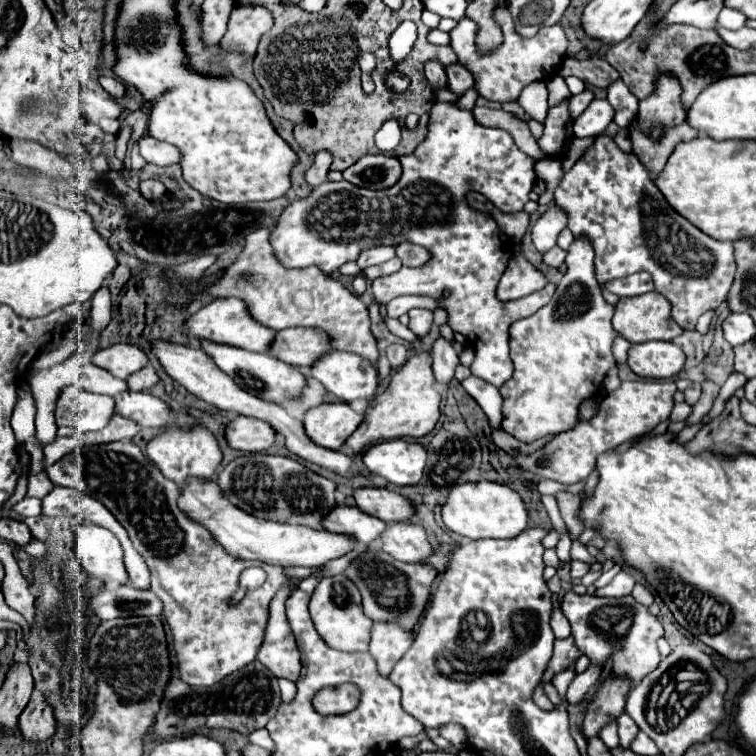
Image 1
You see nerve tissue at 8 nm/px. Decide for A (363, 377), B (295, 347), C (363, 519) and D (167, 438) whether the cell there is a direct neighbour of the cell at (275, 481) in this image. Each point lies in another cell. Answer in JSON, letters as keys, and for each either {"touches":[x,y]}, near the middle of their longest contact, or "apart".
{"A":"apart","B":"apart","C":{"touches":[326,514]},"D":{"touches":[217,471]}}

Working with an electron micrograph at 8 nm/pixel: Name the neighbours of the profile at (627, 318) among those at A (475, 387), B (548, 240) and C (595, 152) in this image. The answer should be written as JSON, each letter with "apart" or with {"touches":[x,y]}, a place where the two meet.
{"A":"apart","B":"apart","C":{"touches":[671,309]}}

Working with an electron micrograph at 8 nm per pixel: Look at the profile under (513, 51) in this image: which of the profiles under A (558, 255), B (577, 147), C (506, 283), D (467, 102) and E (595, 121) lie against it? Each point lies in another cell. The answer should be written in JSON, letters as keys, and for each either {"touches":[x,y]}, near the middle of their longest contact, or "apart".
{"A":"apart","B":"apart","C":"apart","D":{"touches":[476,91]},"E":"apart"}

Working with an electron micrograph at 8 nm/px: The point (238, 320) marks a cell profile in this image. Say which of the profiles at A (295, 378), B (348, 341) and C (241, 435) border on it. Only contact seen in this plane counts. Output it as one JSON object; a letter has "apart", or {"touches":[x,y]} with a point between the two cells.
{"A":{"touches":[233,345]},"B":{"touches":[248,310]},"C":"apart"}

